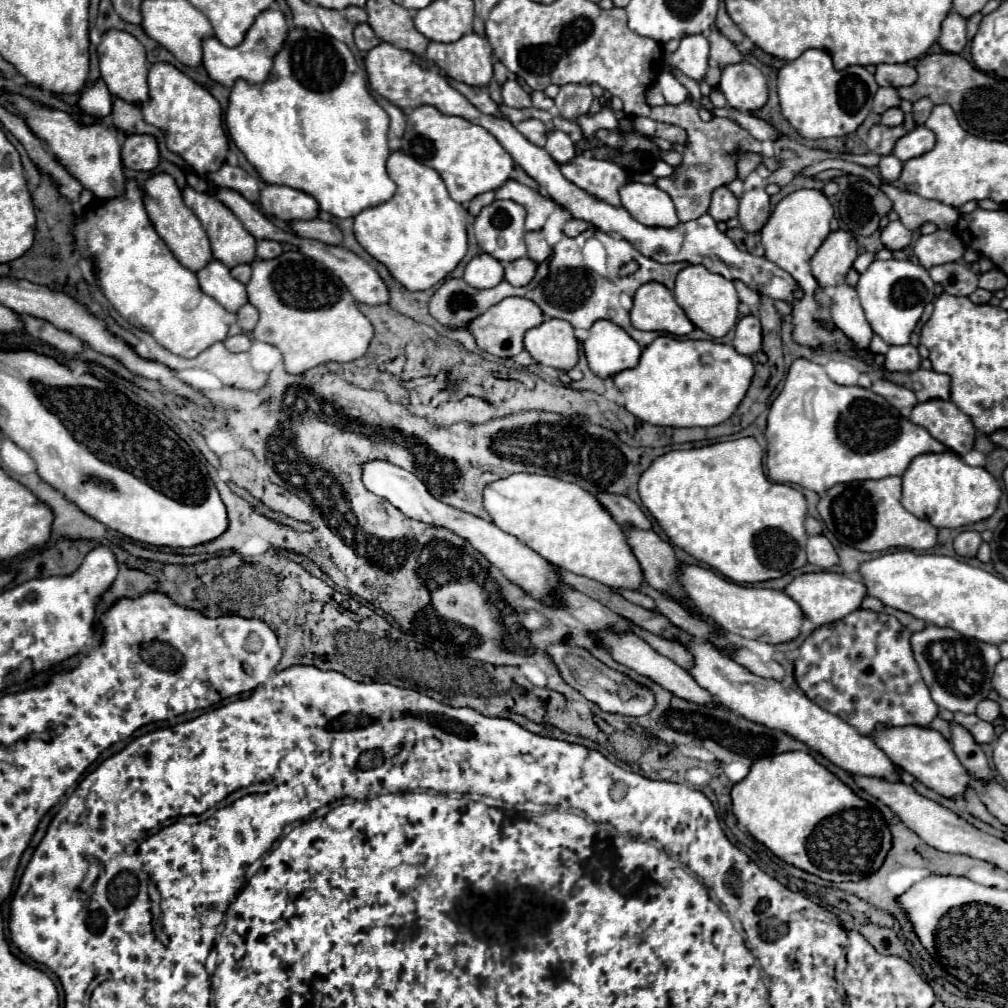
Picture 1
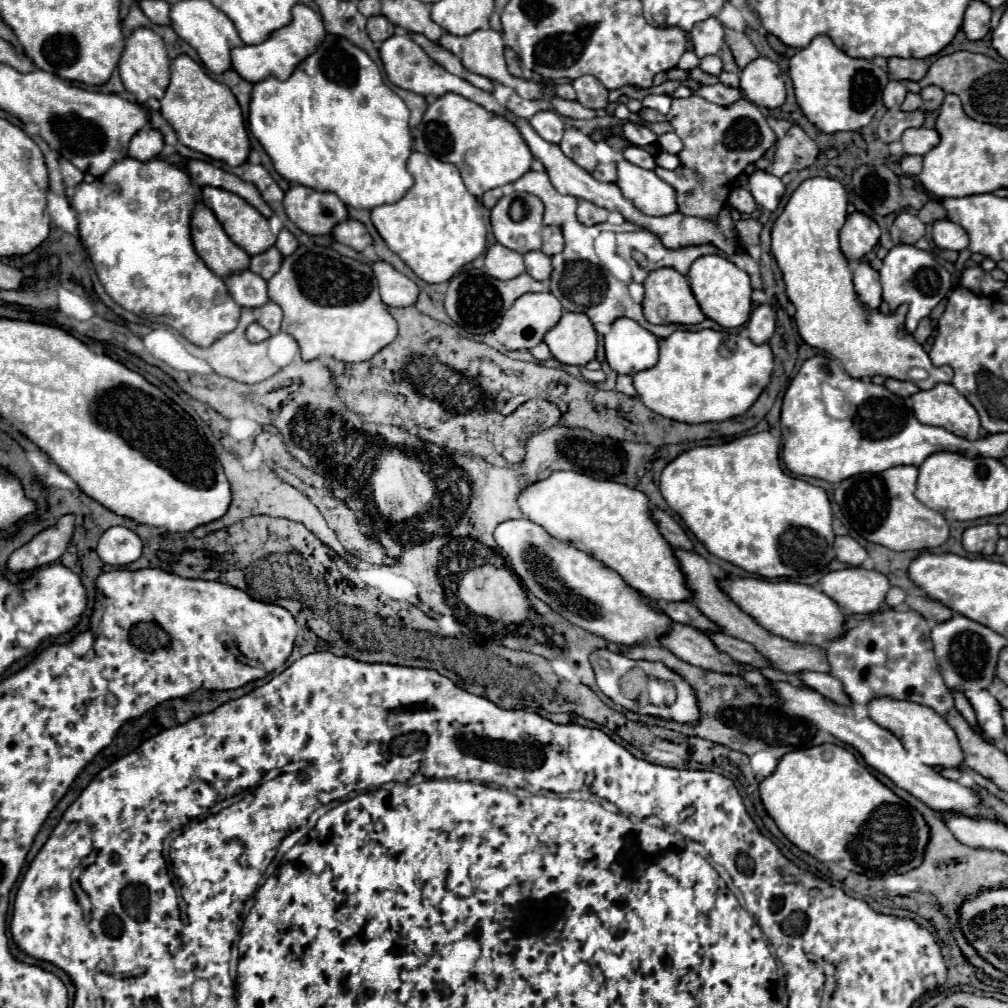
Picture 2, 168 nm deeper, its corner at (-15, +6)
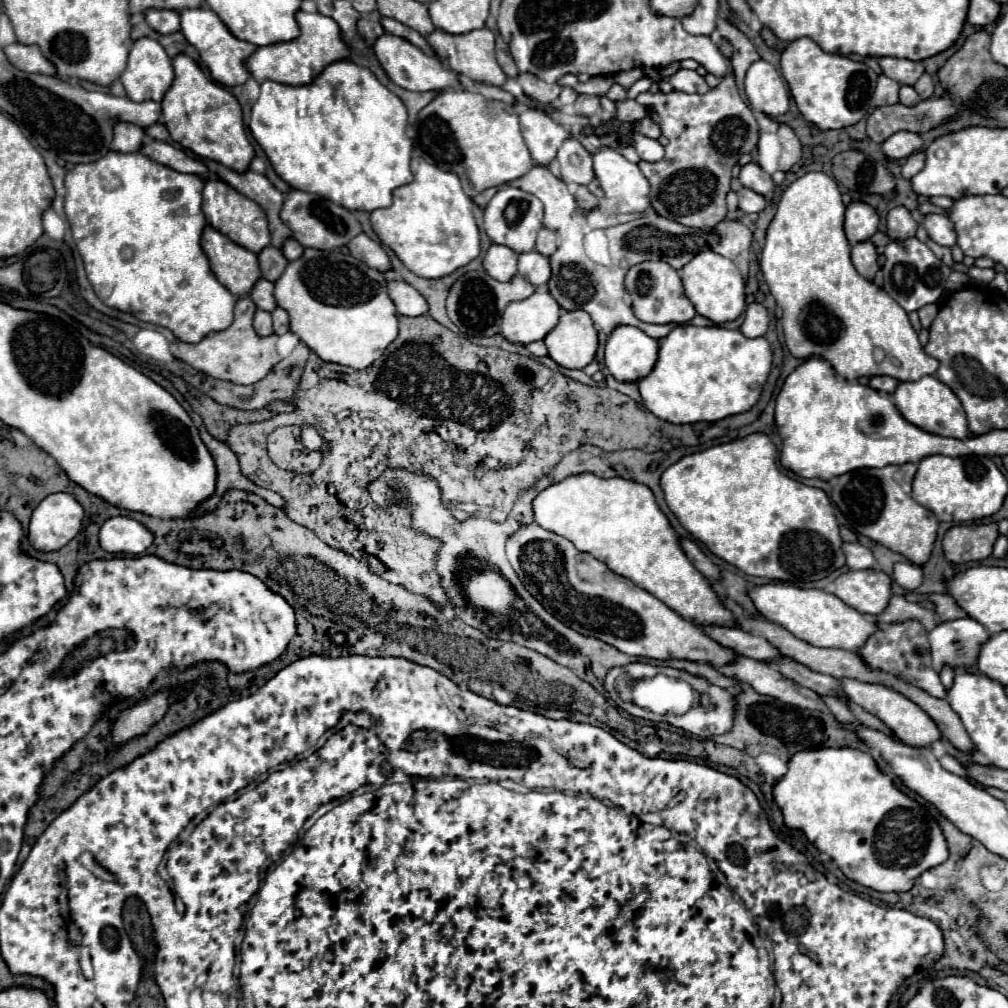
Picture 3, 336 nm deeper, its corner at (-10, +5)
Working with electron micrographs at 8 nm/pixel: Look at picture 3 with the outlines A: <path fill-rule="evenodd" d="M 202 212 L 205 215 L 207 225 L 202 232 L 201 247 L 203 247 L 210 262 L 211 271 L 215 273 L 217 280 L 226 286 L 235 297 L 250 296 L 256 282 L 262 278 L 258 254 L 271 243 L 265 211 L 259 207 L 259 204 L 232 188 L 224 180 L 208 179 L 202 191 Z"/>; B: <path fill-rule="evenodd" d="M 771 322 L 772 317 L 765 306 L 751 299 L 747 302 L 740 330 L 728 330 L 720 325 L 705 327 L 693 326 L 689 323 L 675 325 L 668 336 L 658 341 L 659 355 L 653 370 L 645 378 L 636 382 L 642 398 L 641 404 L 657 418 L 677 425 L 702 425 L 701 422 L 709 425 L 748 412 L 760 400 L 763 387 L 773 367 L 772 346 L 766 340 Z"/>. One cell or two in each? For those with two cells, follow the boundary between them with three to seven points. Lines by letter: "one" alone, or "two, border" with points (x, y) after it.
A: two, border (207, 225), (210, 225), (216, 231), (223, 233), (257, 255)
B: two, border (740, 330), (747, 337), (760, 335), (765, 337)

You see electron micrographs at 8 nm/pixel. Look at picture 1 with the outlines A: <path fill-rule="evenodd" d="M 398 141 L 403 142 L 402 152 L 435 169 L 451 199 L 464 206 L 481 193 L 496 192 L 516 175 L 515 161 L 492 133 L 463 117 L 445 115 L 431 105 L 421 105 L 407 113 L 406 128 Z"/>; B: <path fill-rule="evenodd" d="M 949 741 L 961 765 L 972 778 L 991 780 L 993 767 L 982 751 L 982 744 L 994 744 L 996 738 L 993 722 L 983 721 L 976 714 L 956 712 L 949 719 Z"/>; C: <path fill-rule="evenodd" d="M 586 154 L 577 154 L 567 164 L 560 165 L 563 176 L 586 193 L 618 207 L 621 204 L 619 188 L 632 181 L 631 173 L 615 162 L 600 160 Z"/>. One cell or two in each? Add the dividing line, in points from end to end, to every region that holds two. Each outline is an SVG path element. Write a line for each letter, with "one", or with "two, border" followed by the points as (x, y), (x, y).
A: one
B: two, border (952, 717), (956, 722), (962, 724), (980, 745)
C: one

